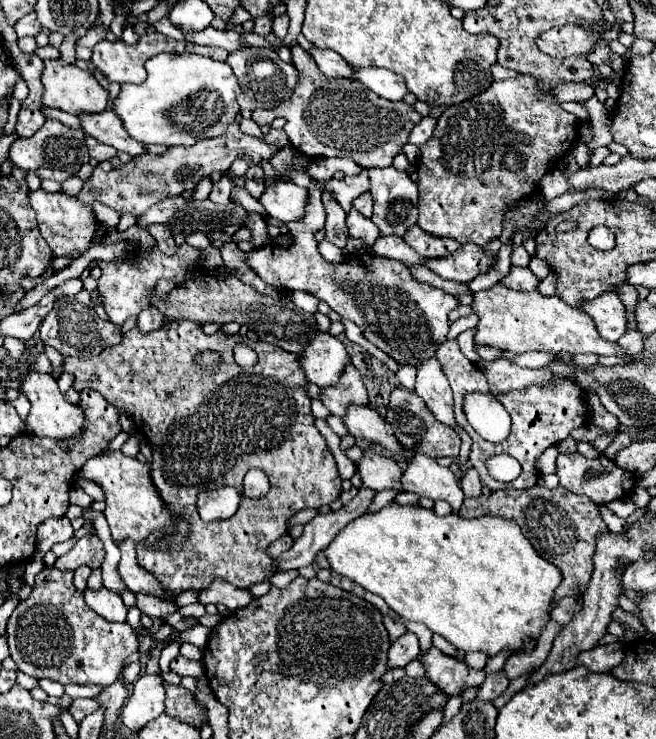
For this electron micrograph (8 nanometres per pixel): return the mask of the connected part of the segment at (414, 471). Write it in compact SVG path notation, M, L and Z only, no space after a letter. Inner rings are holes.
M414 454L408 462L408 468L402 474L402 486L406 492L414 492L420 498L446 500L454 512L460 510L464 500L452 470L422 454Z

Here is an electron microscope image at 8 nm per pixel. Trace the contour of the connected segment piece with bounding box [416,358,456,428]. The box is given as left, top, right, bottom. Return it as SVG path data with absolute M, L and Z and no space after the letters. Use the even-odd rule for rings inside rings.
M430 358L420 364L418 376L416 376L416 392L440 422L452 428L456 426L456 418L452 412L452 404L454 404L452 390L436 358Z

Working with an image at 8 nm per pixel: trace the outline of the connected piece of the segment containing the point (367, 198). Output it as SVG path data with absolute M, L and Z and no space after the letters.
M366 192L366 194L362 194L362 196L358 196L356 200L354 200L354 204L352 204L362 216L366 216L366 218L370 218L372 216L372 196L370 196L370 192Z

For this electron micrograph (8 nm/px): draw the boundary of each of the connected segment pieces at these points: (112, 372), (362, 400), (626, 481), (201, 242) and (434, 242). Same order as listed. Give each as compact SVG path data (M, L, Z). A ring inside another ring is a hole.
M180 320L180 322L166 322L160 330L152 330L152 332L140 332L138 328L132 328L128 330L124 336L122 336L122 344L116 344L116 346L110 346L110 348L104 348L98 356L92 356L92 358L64 358L62 362L62 372L68 372L74 376L74 390L82 392L84 388L92 388L96 392L100 392L112 406L120 408L122 412L128 412L132 416L134 422L140 422L140 432L148 438L152 450L154 450L154 462L152 462L152 480L158 488L158 492L162 494L164 502L168 502L176 514L184 516L188 522L190 522L190 536L188 536L188 542L182 544L182 546L170 546L166 552L154 552L150 548L146 548L146 544L138 544L136 550L138 550L138 564L142 568L146 568L150 574L154 574L162 584L164 588L168 588L174 596L178 596L180 592L184 590L190 590L190 588L196 588L196 590L204 590L214 578L224 578L228 582L232 582L234 586L238 588L248 588L250 584L256 584L256 582L264 582L268 580L272 574L274 574L274 558L268 554L268 546L272 542L276 542L278 538L282 538L286 532L288 532L288 524L292 520L292 516L304 508L320 508L320 506L328 506L330 502L334 502L340 492L342 492L342 480L338 476L338 470L336 470L336 460L332 456L332 452L328 450L326 446L326 440L322 438L322 434L318 432L318 428L314 426L314 416L310 412L310 404L312 400L308 398L306 394L306 374L302 372L302 364L298 360L296 354L290 354L282 348L274 348L270 344L266 344L264 340L248 340L246 336L240 336L240 334L224 334L224 332L216 332L212 336L206 336L202 332L202 328L192 322L192 320ZM238 342L246 342L250 348L256 350L258 354L258 362L250 368L242 368L234 362L234 354L232 354L232 346L238 344ZM200 350L216 350L220 356L222 356L222 364L218 368L212 368L212 370L202 370L194 364L194 356L200 352ZM252 468L260 468L266 472L268 480L270 480L270 490L266 496L262 498L246 498L244 492L242 492L242 480L246 476L248 470ZM218 486L232 486L240 492L240 506L236 510L234 516L226 518L226 520L216 520L216 522L202 522L200 516L198 516L198 510L196 510L196 494L202 492L202 490L212 490L212 488L218 488Z
M348 366L336 386L322 390L320 400L334 416L342 418L342 416L346 416L346 408L350 404L368 406L368 390L366 390L358 370L354 366Z
M580 452L558 454L556 466L558 466L556 474L560 478L560 486L570 490L572 494L584 494L596 504L614 502L636 486L636 476L632 472L626 472L624 468L618 468L606 454L600 454L598 458L586 458Z
M192 232L185 238L185 242L191 246L201 248L202 250L211 246L211 241L202 232Z
M412 226L406 236L404 242L408 246L412 246L420 256L424 258L442 258L452 254L460 244L450 240L450 238L438 238L438 236L430 236L426 234L420 226Z

